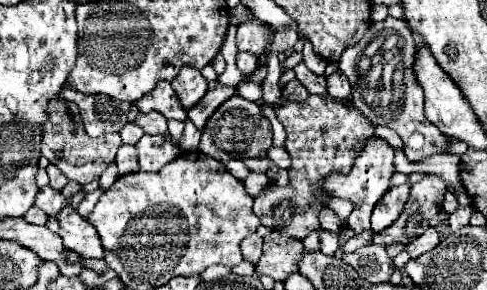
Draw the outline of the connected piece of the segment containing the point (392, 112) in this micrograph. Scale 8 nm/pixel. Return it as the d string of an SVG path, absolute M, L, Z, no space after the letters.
M389 16L383 22L371 24L361 42L345 48L339 60L339 70L351 84L351 102L355 104L355 108L373 124L393 128L405 144L405 156L413 162L419 158L441 154L447 140L447 136L443 136L437 126L425 120L423 96L417 88L417 82L413 80L415 52L417 46L407 24Z

